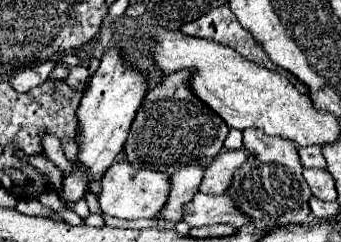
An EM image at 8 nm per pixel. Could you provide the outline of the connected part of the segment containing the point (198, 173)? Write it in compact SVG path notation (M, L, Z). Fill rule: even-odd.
M184 165L184 167L180 167L170 177L170 181L172 181L170 197L168 197L168 203L164 205L160 217L170 219L170 221L180 221L184 205L188 201L192 201L192 195L198 193L202 177L204 177L204 167L202 165Z

